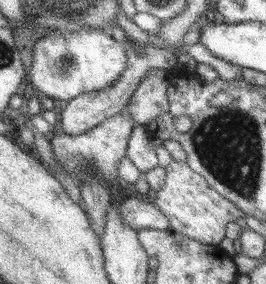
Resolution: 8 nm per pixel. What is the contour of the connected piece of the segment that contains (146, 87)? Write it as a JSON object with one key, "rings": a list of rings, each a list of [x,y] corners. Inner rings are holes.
{"rings":[[[152,70],[135,89],[125,108],[127,114],[133,118],[135,126],[151,126],[157,116],[169,111],[169,75],[167,70]]]}

